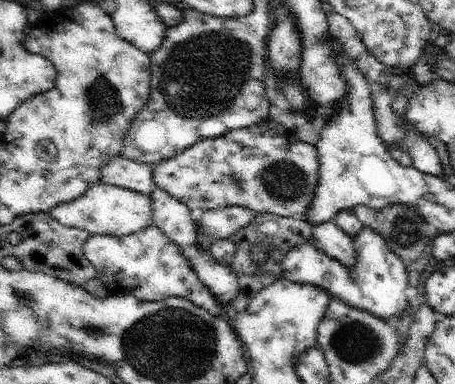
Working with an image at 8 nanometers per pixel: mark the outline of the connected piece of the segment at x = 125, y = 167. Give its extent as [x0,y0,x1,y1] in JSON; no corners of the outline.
[98,156,157,195]

